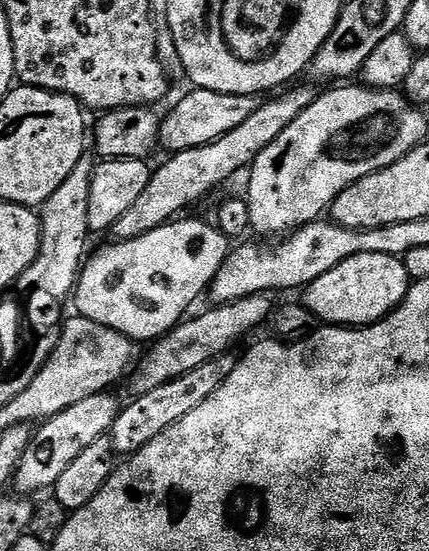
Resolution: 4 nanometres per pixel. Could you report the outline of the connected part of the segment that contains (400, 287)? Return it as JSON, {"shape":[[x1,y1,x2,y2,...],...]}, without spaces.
{"shape":[[362,254,353,256,333,272,325,272,306,287,305,305,320,323,344,328,371,326,396,310,409,289,409,279,402,257,394,258,384,254]]}

